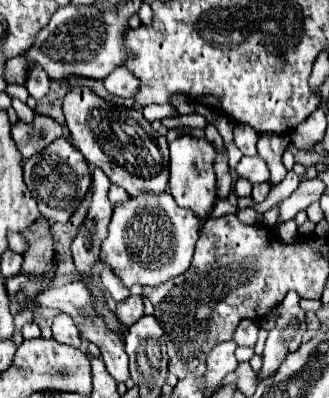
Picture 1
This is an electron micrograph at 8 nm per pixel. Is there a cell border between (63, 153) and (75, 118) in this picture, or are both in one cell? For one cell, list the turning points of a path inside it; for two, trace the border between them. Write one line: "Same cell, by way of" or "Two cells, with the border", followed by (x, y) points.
Two cells, with the border (68, 139), (73, 148), (78, 149), (92, 167)

